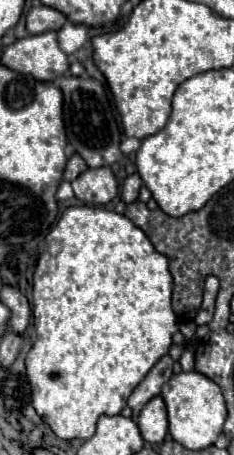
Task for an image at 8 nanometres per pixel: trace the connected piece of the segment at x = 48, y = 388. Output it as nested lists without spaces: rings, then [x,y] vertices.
[[[68,207],[60,221],[52,227],[52,231],[40,243],[40,257],[34,271],[32,291],[32,316],[34,327],[38,331],[38,341],[32,345],[26,355],[26,375],[32,387],[32,405],[42,417],[42,421],[58,435],[60,439],[90,439],[96,431],[96,421],[102,415],[118,415],[134,391],[134,387],[146,377],[146,373],[156,365],[160,357],[164,357],[172,345],[172,335],[178,331],[178,319],[172,309],[173,278],[168,271],[168,259],[154,249],[150,239],[142,229],[138,229],[130,219],[118,215],[116,211],[108,211],[104,207]]]

